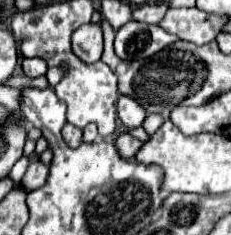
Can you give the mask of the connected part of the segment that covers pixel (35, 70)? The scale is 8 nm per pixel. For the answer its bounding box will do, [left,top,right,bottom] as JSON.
[23,57,47,77]

